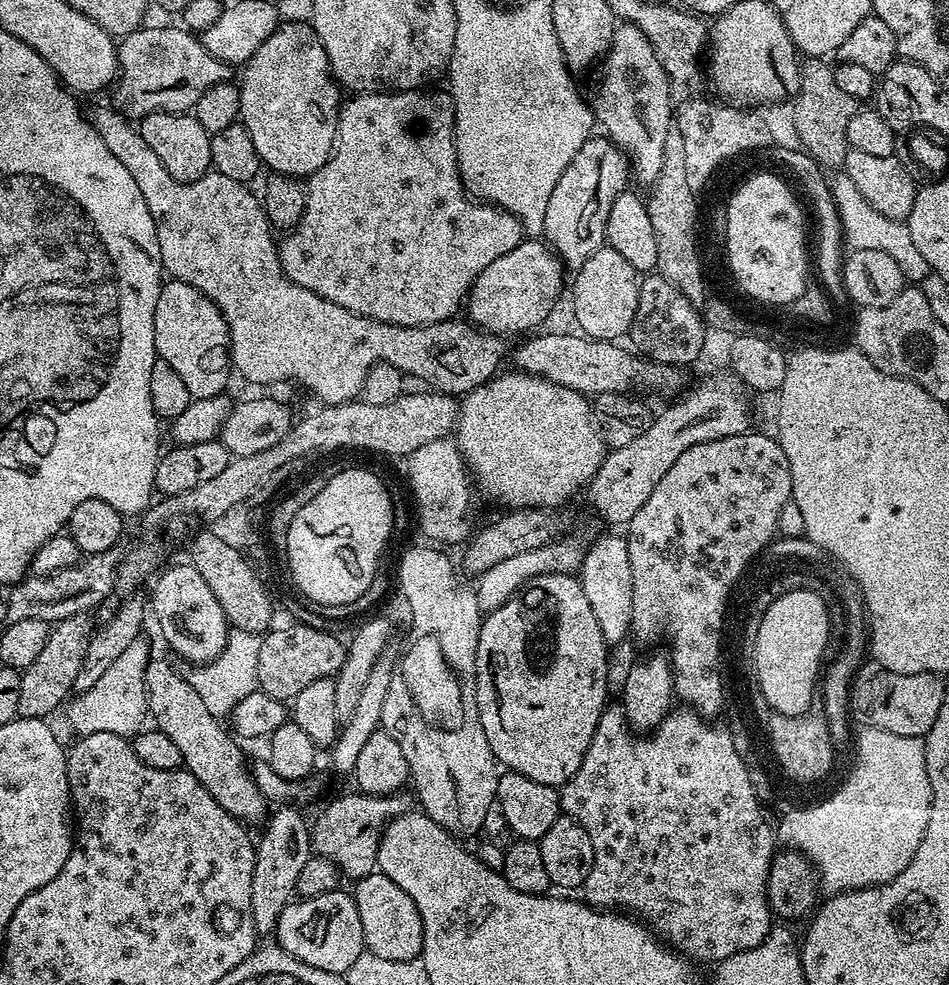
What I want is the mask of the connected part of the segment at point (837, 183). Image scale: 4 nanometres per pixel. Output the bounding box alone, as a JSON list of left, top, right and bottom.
[830,176,930,282]

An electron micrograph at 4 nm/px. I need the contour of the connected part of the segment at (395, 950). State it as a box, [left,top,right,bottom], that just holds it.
[354,870,424,962]

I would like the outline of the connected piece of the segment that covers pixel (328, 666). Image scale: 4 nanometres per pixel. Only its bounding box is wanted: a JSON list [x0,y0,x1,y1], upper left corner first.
[257,622,346,702]

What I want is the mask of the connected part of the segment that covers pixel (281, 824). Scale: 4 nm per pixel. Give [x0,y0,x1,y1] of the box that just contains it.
[250,806,313,937]

